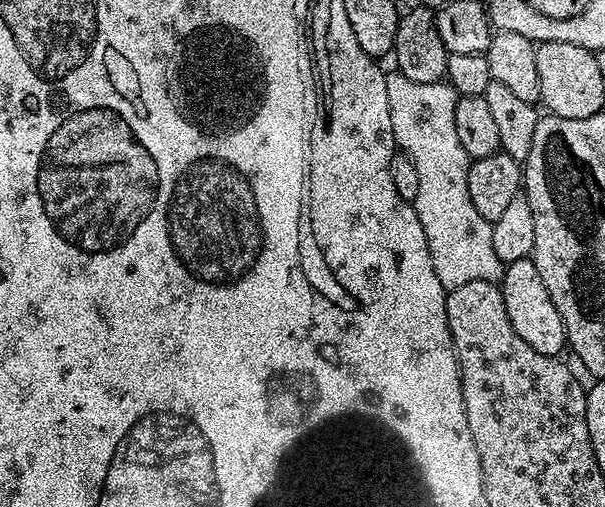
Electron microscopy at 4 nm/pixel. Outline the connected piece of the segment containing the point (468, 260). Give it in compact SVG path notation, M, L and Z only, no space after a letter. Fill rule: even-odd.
M399 72L386 73L385 79L393 141L400 149L402 146L406 156L413 161L417 195L412 195L411 205L419 216L419 224L423 224L423 236L427 236L427 248L431 252L431 264L435 264L435 276L439 276L439 284L443 284L448 292L459 288L459 284L471 284L471 280L500 283L505 275L506 263L495 256L495 244L491 240L493 223L479 216L475 204L471 204L471 192L467 192L467 172L471 160L467 152L463 152L463 144L459 144L459 135L455 132L455 104L459 97L457 91L445 80L419 84L415 80L407 80L407 76Z

